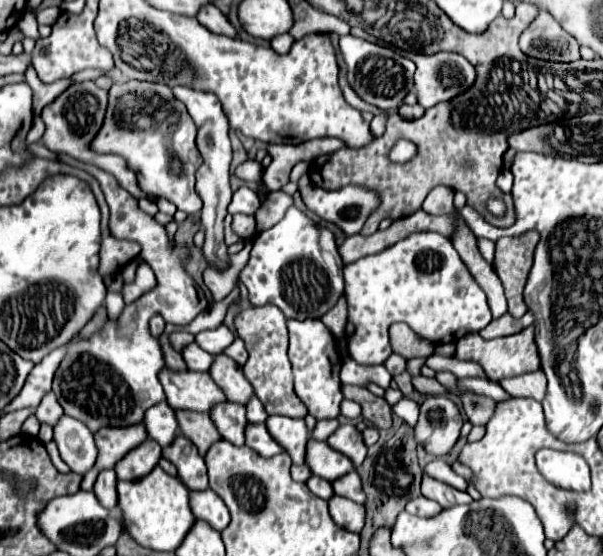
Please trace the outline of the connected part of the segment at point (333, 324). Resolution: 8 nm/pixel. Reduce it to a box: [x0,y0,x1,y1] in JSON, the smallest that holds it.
[321,295,347,339]

